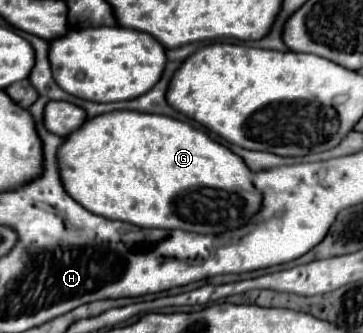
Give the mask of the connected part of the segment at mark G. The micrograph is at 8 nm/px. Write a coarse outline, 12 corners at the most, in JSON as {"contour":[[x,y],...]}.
{"contour":[[105,113],[59,149],[67,193],[149,229],[235,231],[253,171],[173,117]]}

